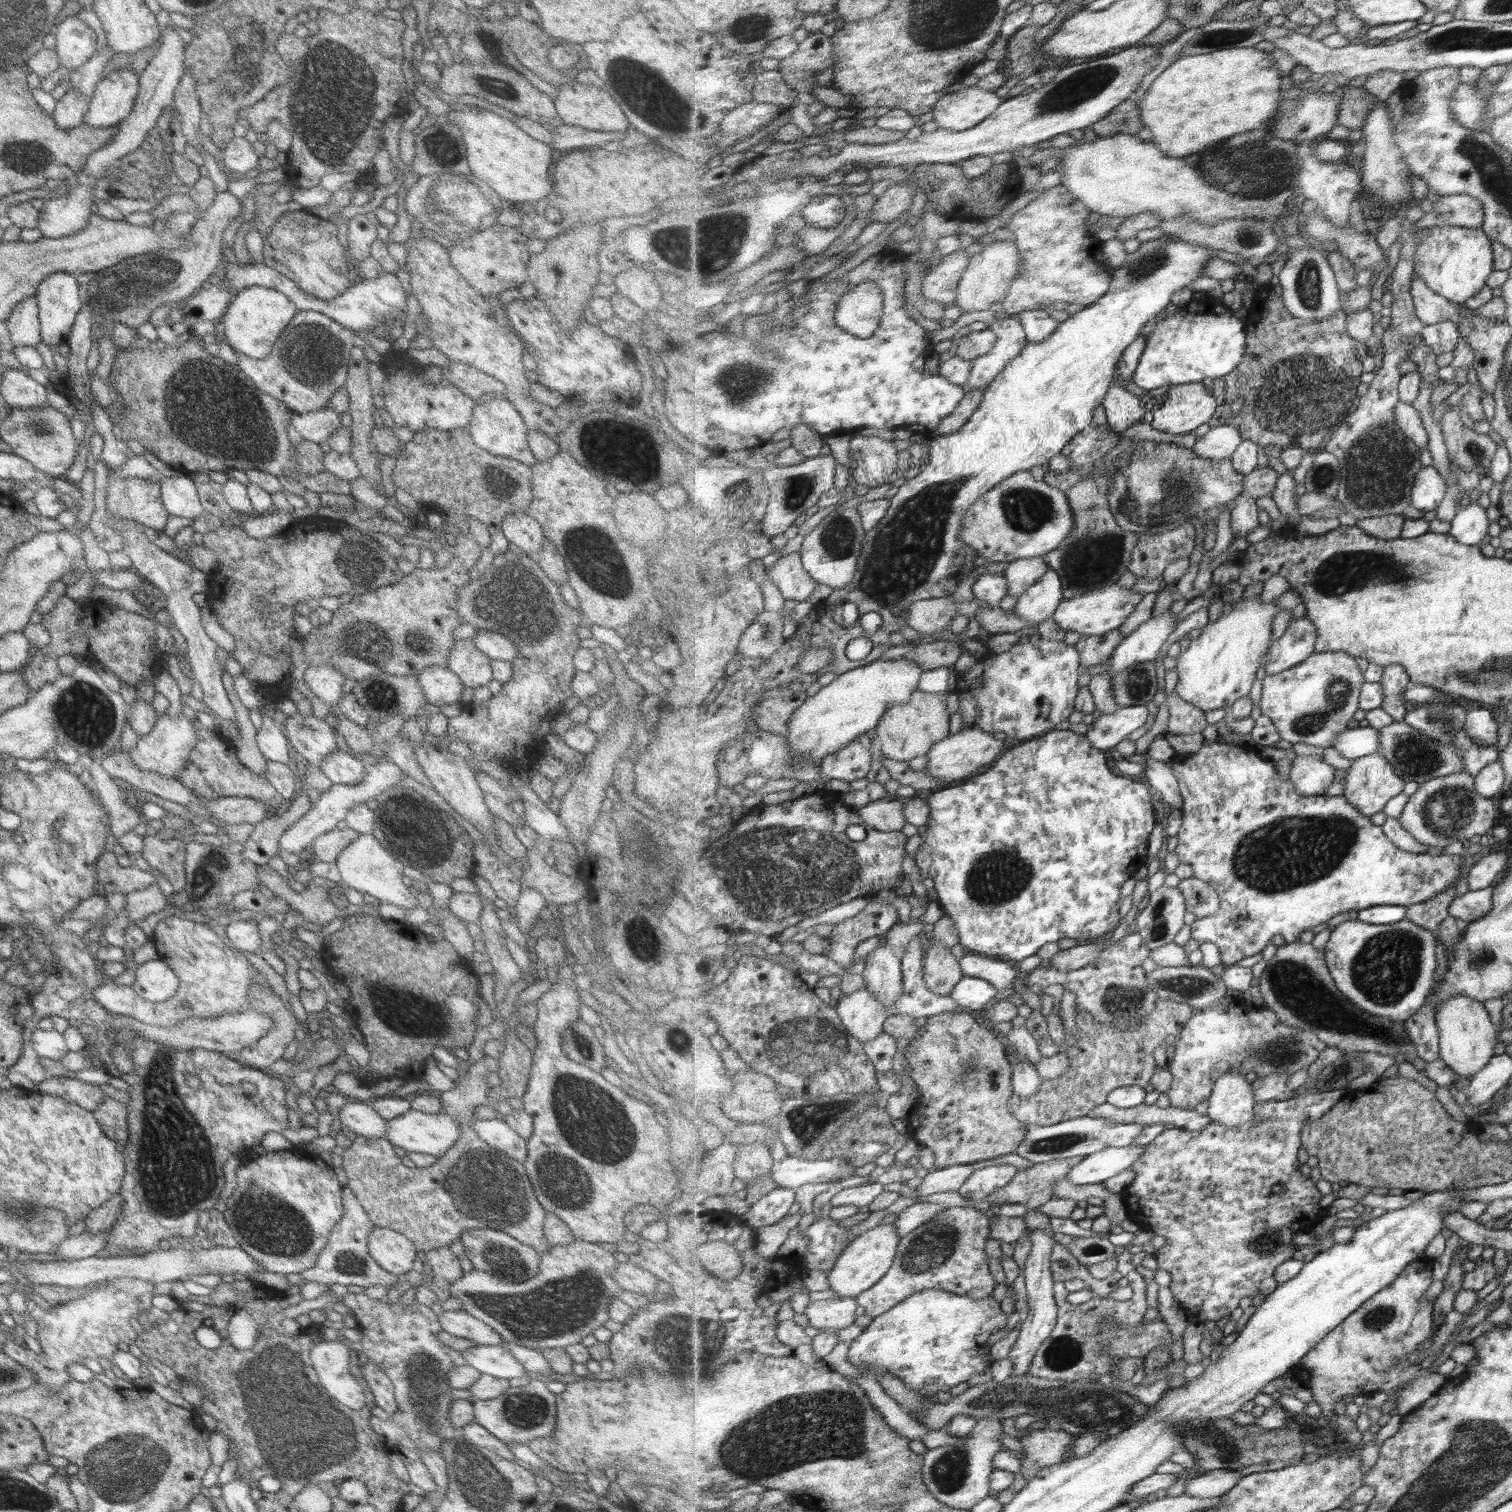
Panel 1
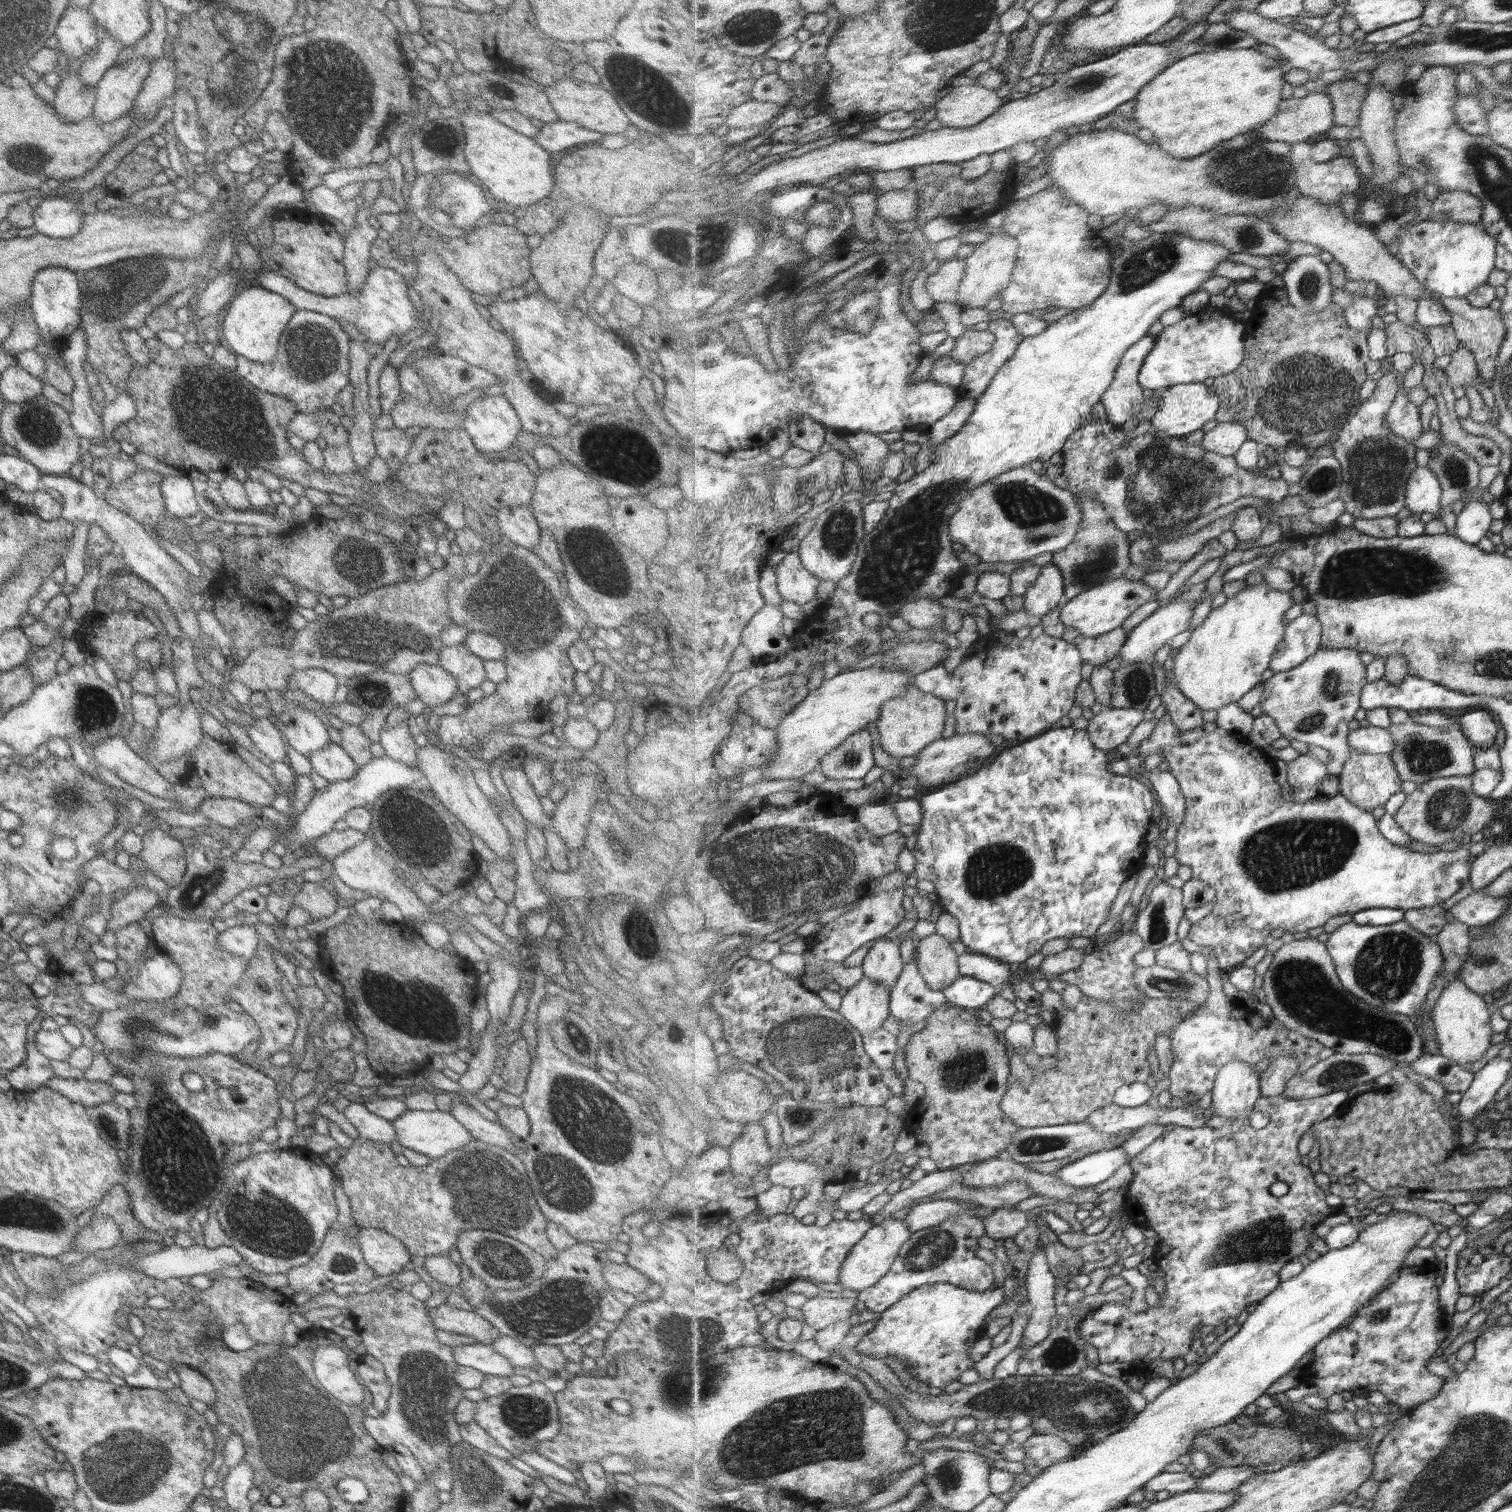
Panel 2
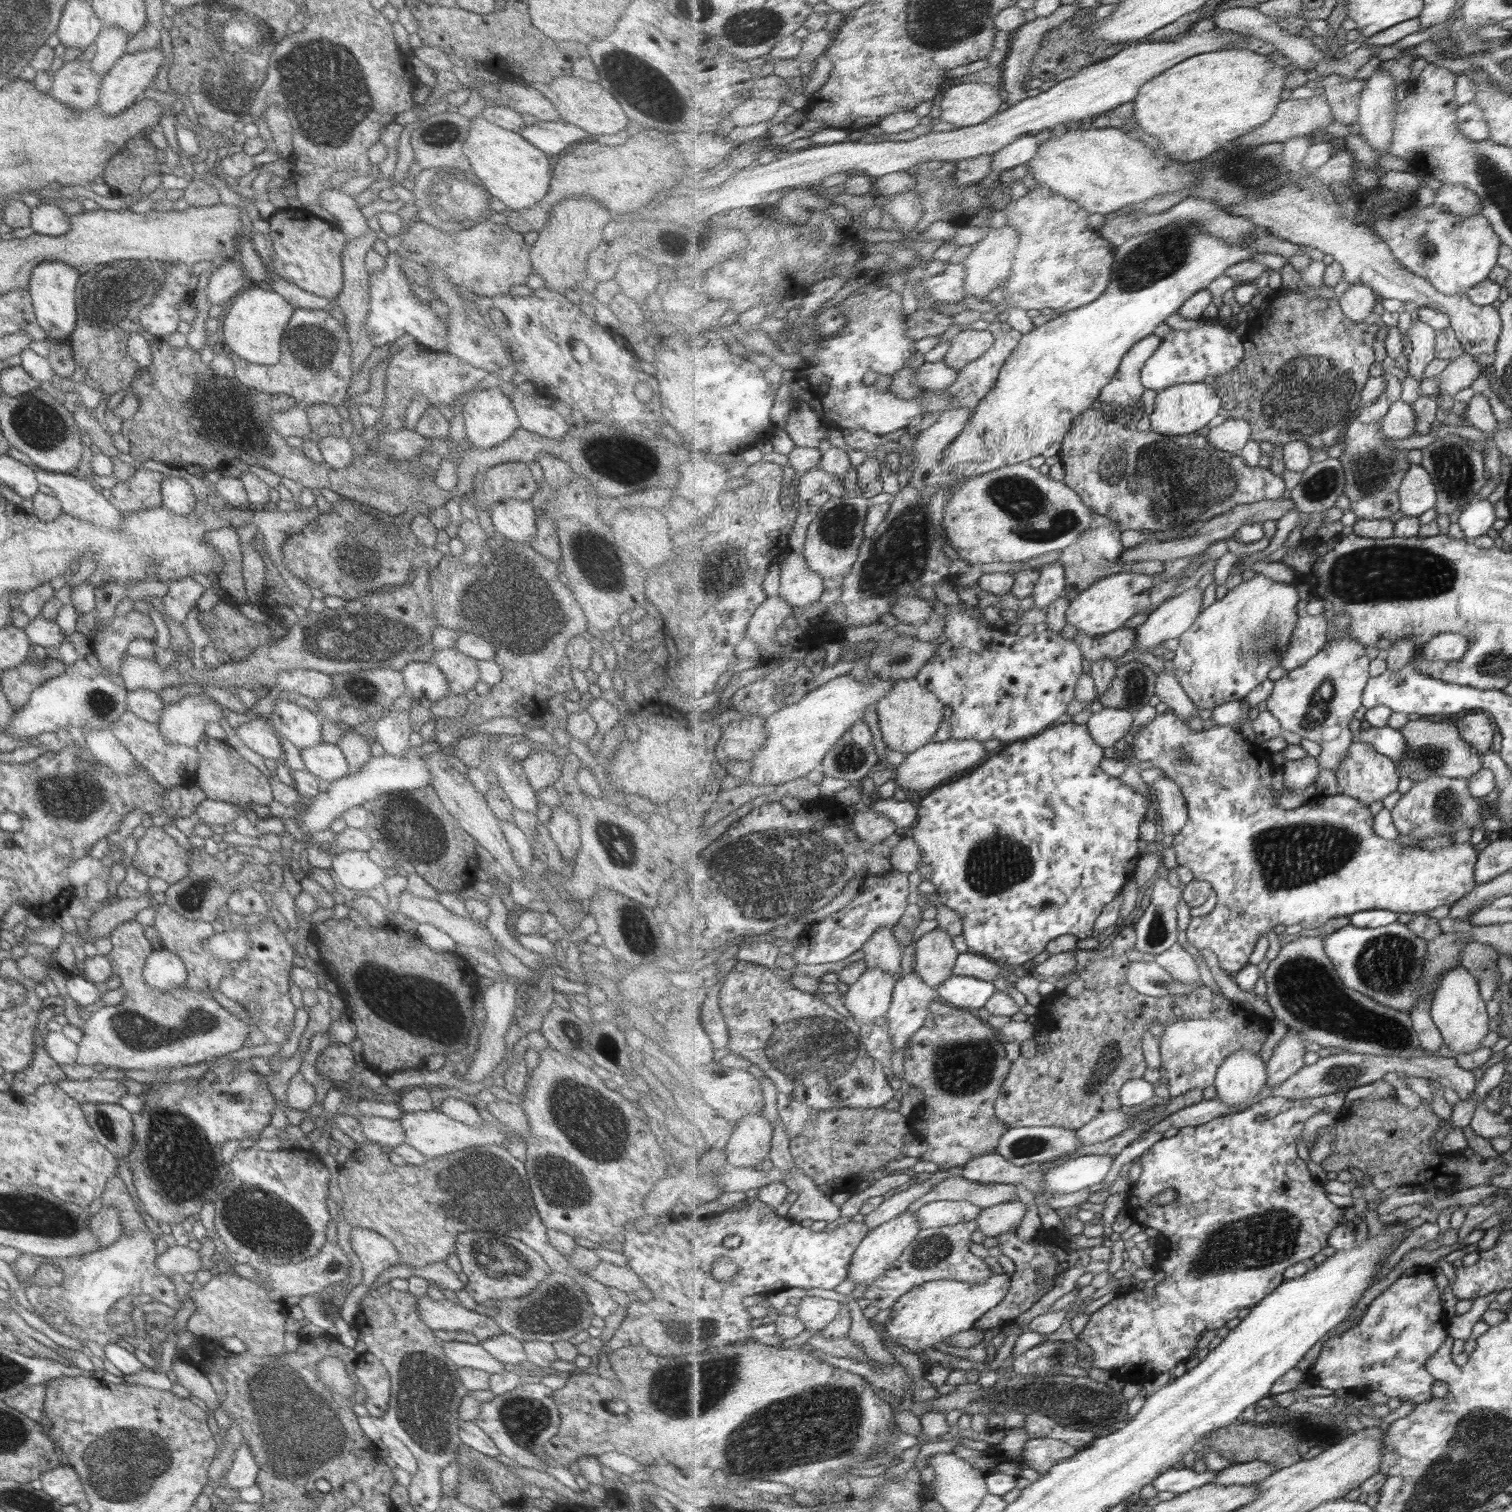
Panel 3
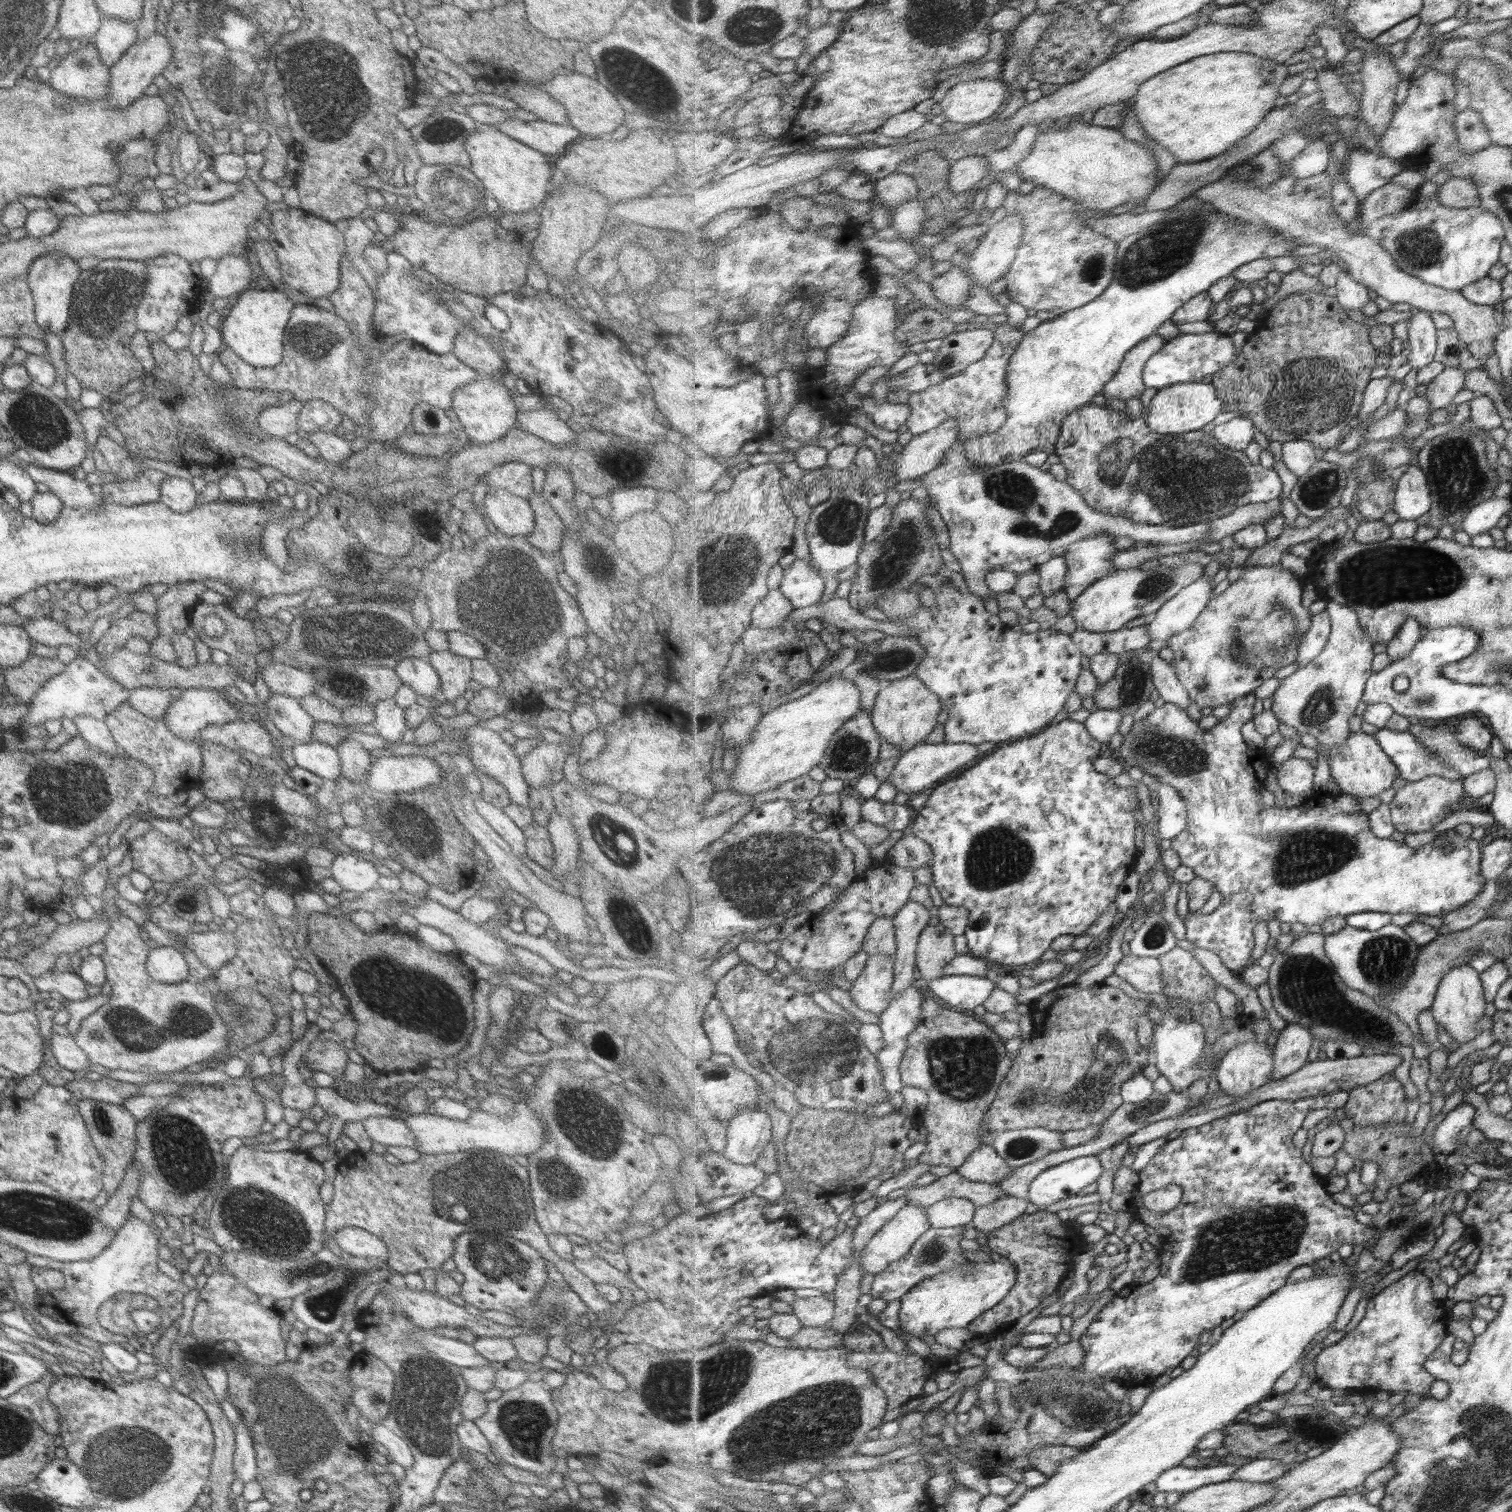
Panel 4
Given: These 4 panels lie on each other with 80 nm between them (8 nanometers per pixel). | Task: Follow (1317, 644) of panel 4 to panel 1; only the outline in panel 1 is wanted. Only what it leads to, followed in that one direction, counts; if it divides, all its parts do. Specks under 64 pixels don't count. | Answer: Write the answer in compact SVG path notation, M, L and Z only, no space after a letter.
M1306 615L1292 621L1284 635L1270 646L1263 666L1266 675L1280 674L1305 662L1315 653L1317 635L1315 623Z

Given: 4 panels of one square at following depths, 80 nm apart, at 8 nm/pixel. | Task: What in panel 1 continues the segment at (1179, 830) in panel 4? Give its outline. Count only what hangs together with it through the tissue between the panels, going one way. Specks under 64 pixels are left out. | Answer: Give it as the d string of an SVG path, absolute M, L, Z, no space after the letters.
M1146 754L1143 757L1145 765L1144 773L1150 786L1157 791L1161 802L1170 804L1172 810L1182 810L1184 798L1180 790L1180 782L1175 776L1172 766L1167 766L1165 762L1159 760L1146 760Z

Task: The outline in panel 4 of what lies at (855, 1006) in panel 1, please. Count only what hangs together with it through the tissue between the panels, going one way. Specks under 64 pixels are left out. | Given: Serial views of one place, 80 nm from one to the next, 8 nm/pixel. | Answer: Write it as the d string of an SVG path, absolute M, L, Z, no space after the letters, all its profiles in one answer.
M890 954L870 956L861 976L851 984L850 993L861 1010L881 1015L890 1005L895 982L896 958Z

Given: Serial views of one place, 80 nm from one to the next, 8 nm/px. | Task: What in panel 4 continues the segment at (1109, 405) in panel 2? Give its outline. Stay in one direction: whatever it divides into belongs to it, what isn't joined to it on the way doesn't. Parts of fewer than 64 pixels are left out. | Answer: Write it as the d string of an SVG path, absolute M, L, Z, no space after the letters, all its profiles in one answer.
M1154 335L1135 346L1135 349L1126 354L1119 372L1104 386L1102 390L1104 398L1115 396L1123 401L1131 398L1139 399L1147 390L1143 378L1147 361L1154 354L1161 352L1167 343L1161 336Z

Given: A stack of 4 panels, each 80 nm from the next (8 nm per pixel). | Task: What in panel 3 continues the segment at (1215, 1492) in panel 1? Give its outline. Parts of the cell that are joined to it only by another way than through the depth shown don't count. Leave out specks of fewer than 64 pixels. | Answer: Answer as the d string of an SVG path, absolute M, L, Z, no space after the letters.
M1261 1460L1229 1464L1228 1467L1222 1467L1213 1484L1221 1486L1233 1486L1234 1484L1253 1485L1263 1482L1271 1474L1277 1471L1274 1466Z

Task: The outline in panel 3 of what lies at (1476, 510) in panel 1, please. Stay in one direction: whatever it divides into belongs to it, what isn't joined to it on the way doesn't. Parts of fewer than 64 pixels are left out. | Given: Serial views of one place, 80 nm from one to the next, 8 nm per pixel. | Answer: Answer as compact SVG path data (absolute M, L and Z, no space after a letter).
M1487 499L1473 500L1455 518L1460 525L1464 538L1470 543L1485 536L1497 522L1495 503Z

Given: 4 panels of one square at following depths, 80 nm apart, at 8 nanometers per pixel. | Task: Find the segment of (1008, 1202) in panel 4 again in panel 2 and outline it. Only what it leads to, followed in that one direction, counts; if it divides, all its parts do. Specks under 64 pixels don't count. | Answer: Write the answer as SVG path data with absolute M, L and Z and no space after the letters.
M1011 1208L992 1210L985 1222L986 1236L996 1240L1014 1239L1021 1230L1029 1226L1029 1214Z

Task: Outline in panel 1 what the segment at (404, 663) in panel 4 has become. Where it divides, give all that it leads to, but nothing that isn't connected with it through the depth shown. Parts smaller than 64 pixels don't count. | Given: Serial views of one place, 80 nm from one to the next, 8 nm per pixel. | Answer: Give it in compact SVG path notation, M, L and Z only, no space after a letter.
M427 666L415 677L427 704L441 708L460 702L463 687L447 667Z

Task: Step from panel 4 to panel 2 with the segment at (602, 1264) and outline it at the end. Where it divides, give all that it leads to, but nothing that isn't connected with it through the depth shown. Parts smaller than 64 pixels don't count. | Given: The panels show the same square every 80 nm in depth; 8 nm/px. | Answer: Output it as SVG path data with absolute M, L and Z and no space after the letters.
M609 1261L602 1268L603 1280L608 1284L608 1288L617 1288L629 1294L644 1292L651 1282L634 1268L627 1266L625 1263L617 1264Z

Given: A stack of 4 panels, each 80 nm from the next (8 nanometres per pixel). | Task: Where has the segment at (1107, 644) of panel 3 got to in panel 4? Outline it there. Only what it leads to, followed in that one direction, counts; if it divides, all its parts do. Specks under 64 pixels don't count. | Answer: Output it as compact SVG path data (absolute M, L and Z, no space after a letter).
M1148 617L1146 623L1132 628L1123 628L1117 632L1089 632L1077 628L1071 634L1074 641L1080 646L1082 654L1089 659L1101 652L1114 652L1124 656L1129 650L1145 648L1152 638L1148 633L1148 624L1152 617Z

